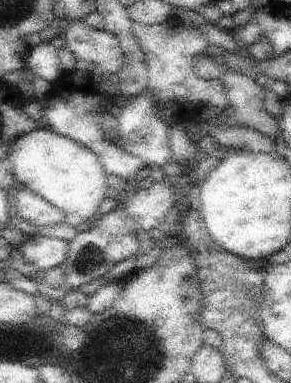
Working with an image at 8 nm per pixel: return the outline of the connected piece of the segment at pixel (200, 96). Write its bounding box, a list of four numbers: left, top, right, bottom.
[133,16,231,126]

